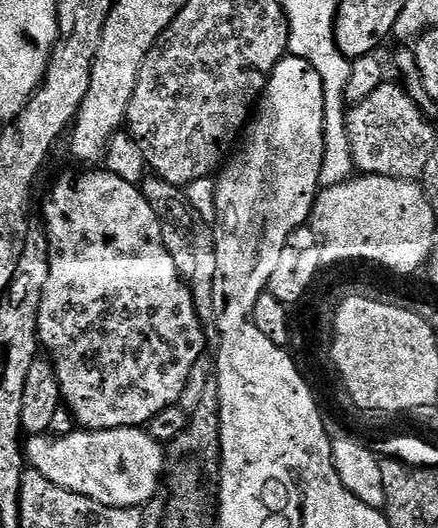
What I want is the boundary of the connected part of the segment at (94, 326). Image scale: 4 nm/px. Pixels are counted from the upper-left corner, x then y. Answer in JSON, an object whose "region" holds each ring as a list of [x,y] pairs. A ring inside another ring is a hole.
{"region":[[[86,168],[83,174],[66,174],[63,178],[58,178],[54,182],[54,187],[46,194],[46,203],[42,206],[42,218],[44,223],[44,229],[46,232],[46,241],[48,243],[48,249],[50,252],[50,267],[48,268],[48,282],[44,284],[44,294],[40,300],[40,316],[38,317],[38,341],[41,349],[46,350],[50,362],[53,363],[56,380],[59,381],[59,392],[61,394],[61,401],[64,406],[70,410],[71,416],[74,418],[75,423],[81,429],[84,430],[115,430],[116,428],[128,428],[133,426],[135,428],[145,427],[147,424],[153,422],[154,418],[160,412],[164,412],[169,406],[178,405],[180,396],[184,392],[184,384],[188,384],[188,376],[192,372],[192,368],[197,362],[203,361],[204,354],[202,349],[208,345],[208,339],[204,329],[204,323],[200,320],[200,316],[196,312],[196,304],[194,303],[194,297],[190,295],[190,288],[187,279],[183,278],[180,271],[177,270],[175,261],[172,260],[168,254],[168,249],[164,246],[164,240],[161,239],[161,228],[163,225],[163,219],[158,217],[156,211],[152,208],[152,204],[148,204],[148,200],[142,195],[141,189],[137,185],[129,183],[128,180],[121,179],[120,176],[116,176],[112,172],[105,168]]]}

